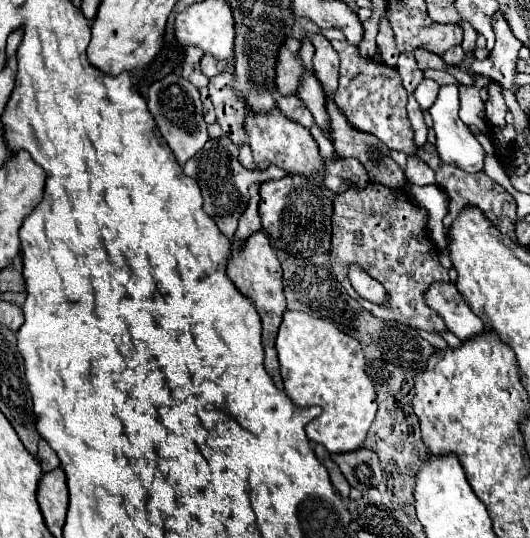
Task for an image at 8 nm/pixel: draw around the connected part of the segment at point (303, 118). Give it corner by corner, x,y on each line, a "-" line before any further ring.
280,96
278,100
278,108
280,112
284,112
286,118
302,124
304,128
310,128
314,124
314,116
310,114
310,110
302,104
302,100
298,100
296,96

